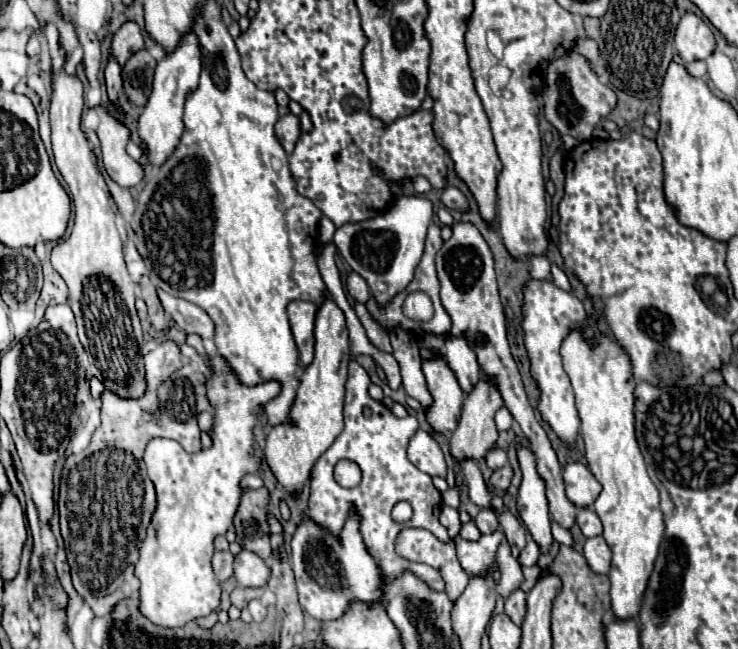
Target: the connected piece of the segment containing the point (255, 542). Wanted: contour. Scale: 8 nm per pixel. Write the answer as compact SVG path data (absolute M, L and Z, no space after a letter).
M248 489L242 493L238 511L234 515L236 541L246 549L256 553L262 559L272 555L270 531L266 523L268 513L268 489Z

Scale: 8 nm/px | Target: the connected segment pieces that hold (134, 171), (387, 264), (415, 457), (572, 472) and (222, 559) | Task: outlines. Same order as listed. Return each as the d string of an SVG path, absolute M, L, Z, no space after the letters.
M96 107L100 115L98 137L102 143L102 161L108 175L122 187L134 187L142 181L144 171L138 161L126 153L126 143L130 141L130 131L126 125L118 123L104 107Z
M402 195L394 201L392 209L380 213L378 217L342 225L340 229L336 229L332 241L336 243L340 255L348 261L348 265L366 279L370 293L384 305L412 281L416 265L420 263L424 251L424 237L432 215L434 205L430 199L418 195Z
M418 431L408 443L408 459L430 477L446 477L446 462L438 443L424 431Z
M568 463L562 475L564 475L568 499L576 507L592 507L592 503L600 495L602 485L594 479L590 469L582 463Z
M216 551L212 557L212 567L214 567L214 575L218 581L226 581L232 577L232 563L234 563L234 555L230 551Z

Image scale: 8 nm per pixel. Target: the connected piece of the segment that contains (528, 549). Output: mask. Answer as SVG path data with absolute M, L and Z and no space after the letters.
M528 539L526 547L520 551L518 563L520 563L520 565L524 565L524 567L532 567L532 565L536 565L536 563L538 563L540 555L542 555L542 553L540 553L540 547L536 545L536 541Z

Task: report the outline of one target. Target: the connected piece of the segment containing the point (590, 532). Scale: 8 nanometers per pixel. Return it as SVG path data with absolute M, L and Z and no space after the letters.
M578 509L576 523L580 525L584 537L602 535L602 521L598 519L598 515L596 515L592 509Z

